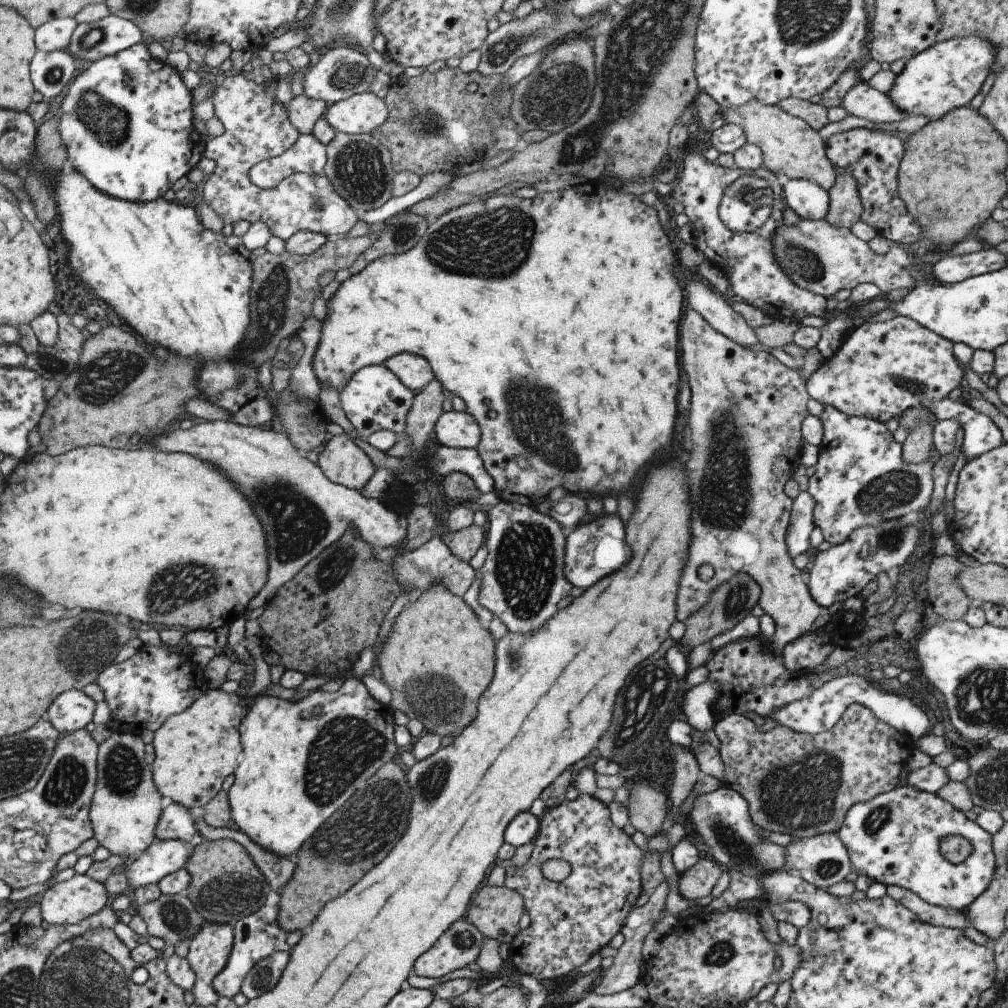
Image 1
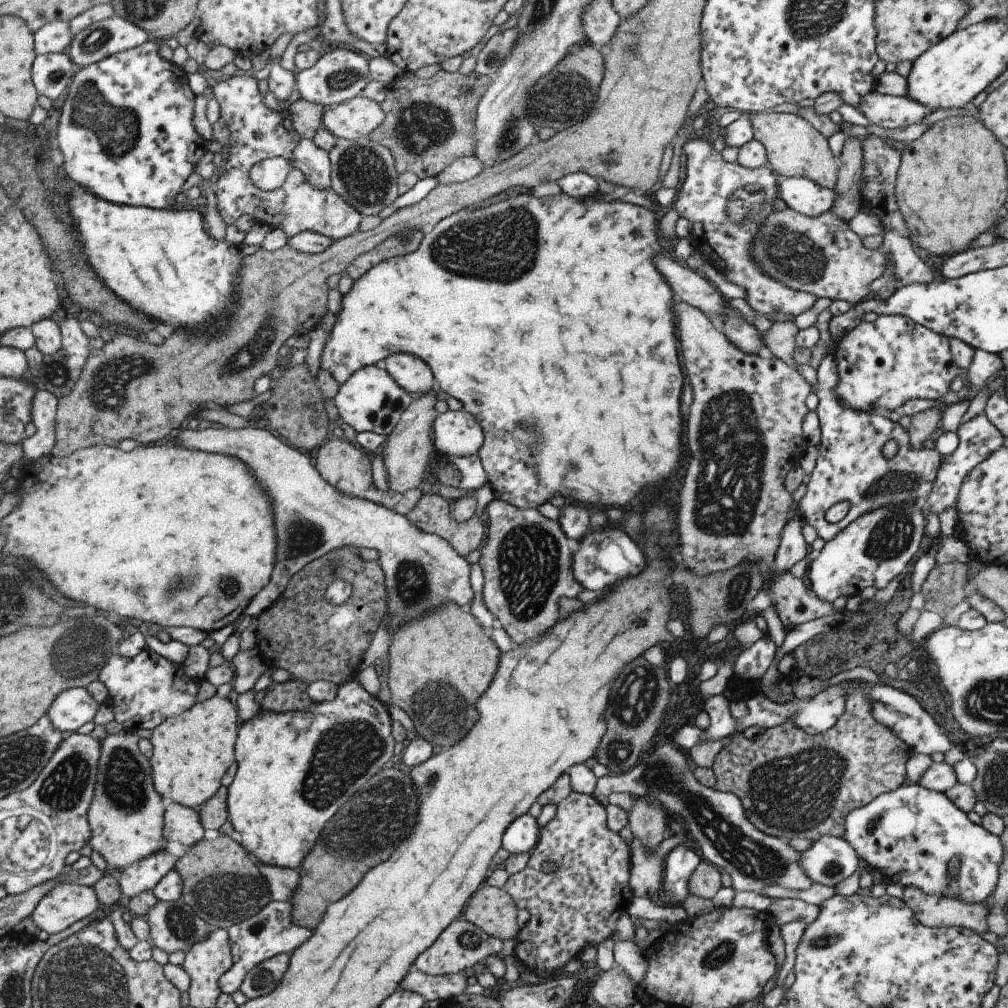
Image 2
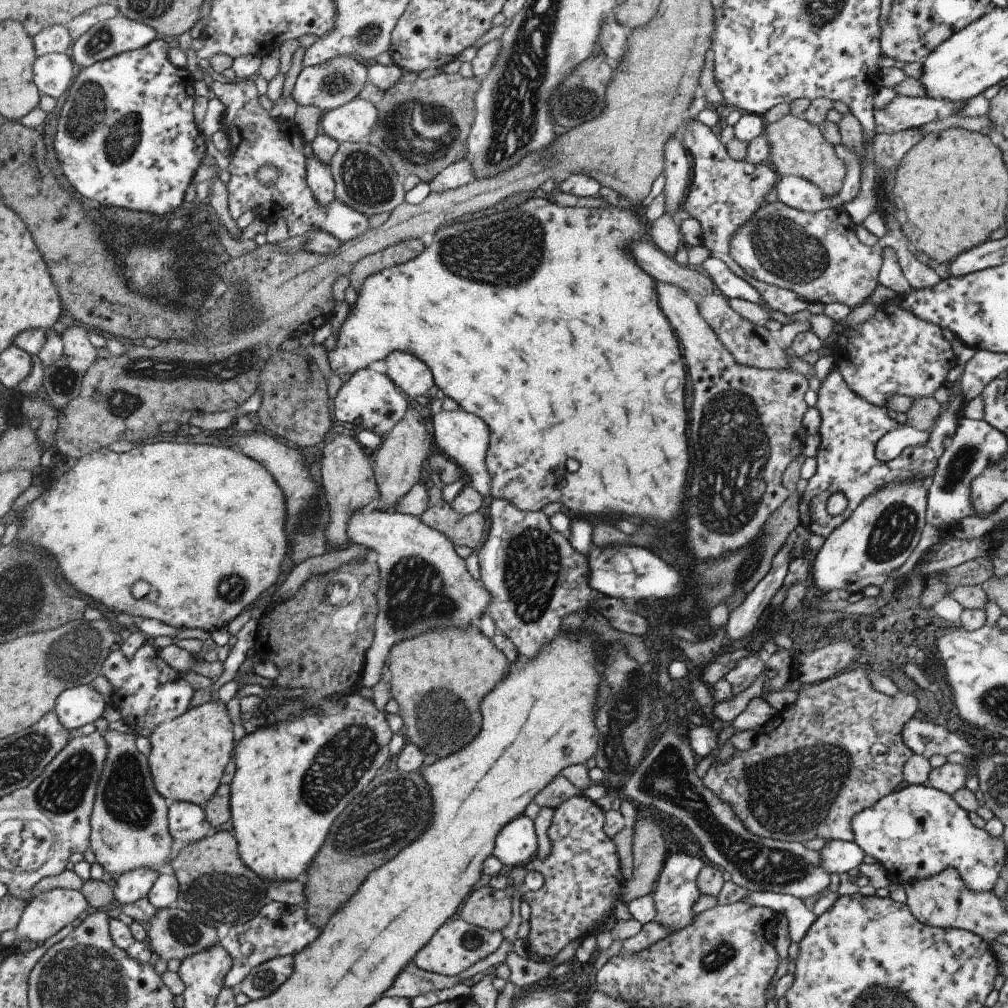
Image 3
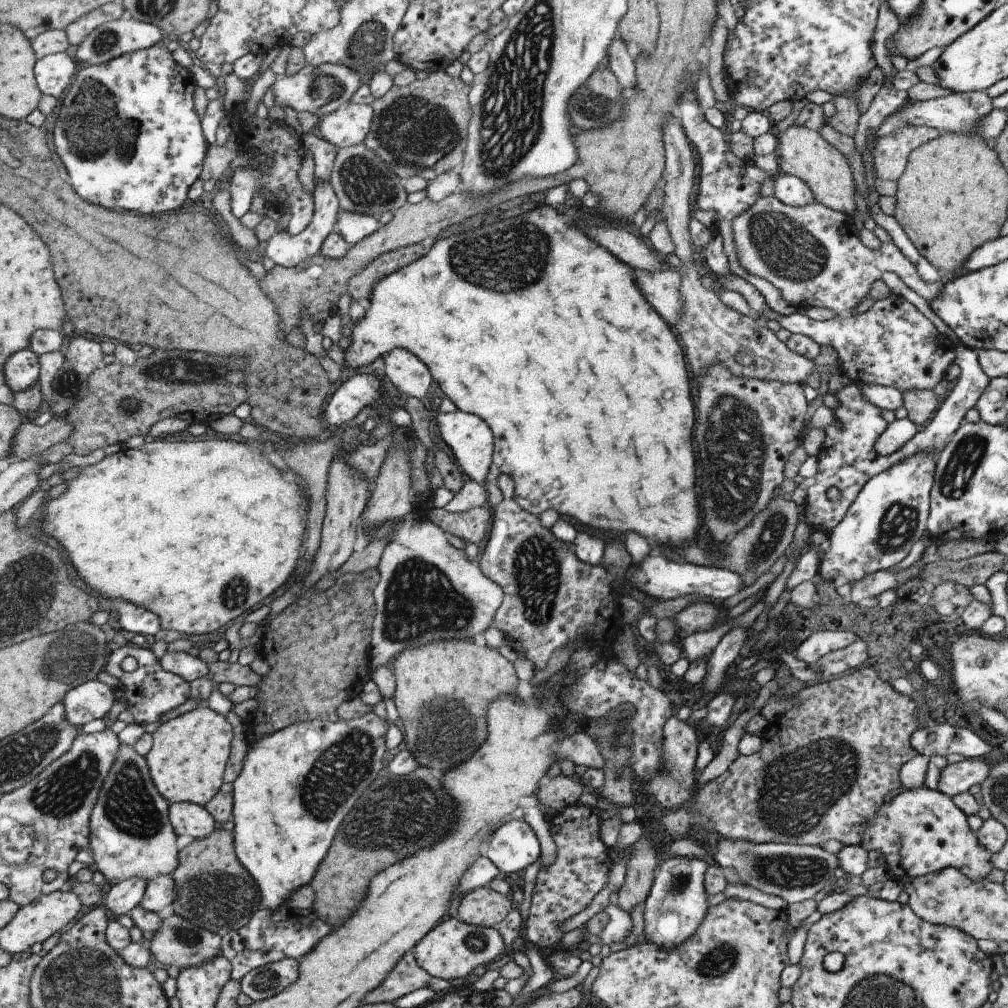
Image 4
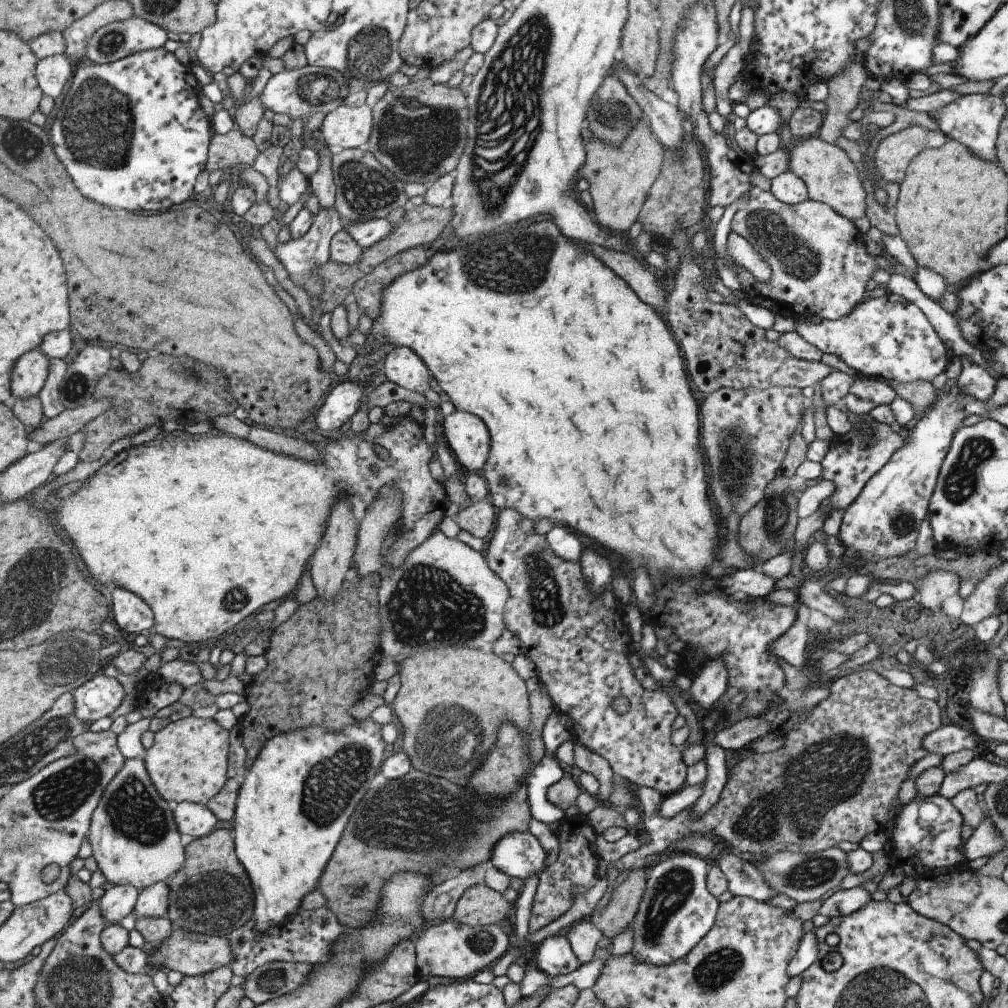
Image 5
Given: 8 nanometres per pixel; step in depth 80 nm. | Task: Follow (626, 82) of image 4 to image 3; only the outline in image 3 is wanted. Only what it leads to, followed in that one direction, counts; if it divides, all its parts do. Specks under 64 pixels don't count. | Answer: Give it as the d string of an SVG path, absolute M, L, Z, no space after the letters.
M603 19L597 35L597 44L605 56L607 64L615 64L621 58L625 48L626 34L629 28L613 19Z

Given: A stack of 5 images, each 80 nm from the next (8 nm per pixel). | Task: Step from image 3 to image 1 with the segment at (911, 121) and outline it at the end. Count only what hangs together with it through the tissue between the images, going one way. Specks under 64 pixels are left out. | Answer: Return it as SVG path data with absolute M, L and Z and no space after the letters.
M859 80L846 92L840 106L845 109L847 115L863 118L873 124L901 120L907 116L890 103L886 94Z

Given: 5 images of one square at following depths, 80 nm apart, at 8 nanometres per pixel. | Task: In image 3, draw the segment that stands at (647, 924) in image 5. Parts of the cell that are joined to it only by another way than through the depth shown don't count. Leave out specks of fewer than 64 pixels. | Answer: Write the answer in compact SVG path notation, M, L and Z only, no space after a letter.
M684 851L671 854L662 863L660 873L651 892L654 907L656 908L653 921L666 926L670 933L686 927L694 917L691 914L691 906L693 906L693 902L697 900L700 894L697 890L696 876L703 865L703 862L697 856Z

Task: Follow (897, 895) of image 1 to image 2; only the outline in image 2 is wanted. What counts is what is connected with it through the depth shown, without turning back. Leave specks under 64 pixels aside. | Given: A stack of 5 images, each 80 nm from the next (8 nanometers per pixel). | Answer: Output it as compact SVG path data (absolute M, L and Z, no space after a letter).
M903 887L900 898L915 920L926 927L961 927L974 933L987 932L986 903L964 903L954 895L930 895L915 887Z

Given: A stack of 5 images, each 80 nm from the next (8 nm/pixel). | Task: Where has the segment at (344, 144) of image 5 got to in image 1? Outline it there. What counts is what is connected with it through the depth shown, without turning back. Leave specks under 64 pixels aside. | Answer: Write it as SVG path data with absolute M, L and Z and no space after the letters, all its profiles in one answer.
M357 92L326 107L323 118L335 132L370 133L387 118L384 100L372 92Z

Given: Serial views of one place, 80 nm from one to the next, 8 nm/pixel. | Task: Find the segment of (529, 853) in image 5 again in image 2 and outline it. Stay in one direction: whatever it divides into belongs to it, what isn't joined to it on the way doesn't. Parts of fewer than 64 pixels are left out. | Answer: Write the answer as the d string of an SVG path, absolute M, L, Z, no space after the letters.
M525 813L512 820L502 834L502 846L509 854L530 852L535 846L541 828L535 819Z

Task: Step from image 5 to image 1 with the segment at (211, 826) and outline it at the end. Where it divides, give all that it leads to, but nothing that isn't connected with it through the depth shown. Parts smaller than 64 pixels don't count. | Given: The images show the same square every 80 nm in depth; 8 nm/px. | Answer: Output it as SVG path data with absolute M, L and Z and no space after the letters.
M172 803L162 814L158 828L155 831L159 841L169 839L181 839L191 844L199 842L200 833L196 825L195 812L179 803Z

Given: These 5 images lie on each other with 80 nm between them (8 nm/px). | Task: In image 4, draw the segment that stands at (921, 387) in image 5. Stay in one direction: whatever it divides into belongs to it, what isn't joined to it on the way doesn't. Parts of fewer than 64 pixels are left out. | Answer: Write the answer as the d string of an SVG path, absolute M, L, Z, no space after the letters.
M927 389L902 393L902 406L905 409L906 418L916 426L917 430L921 430L926 425L939 404L940 398Z

